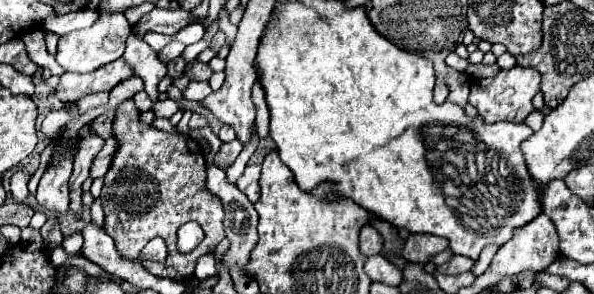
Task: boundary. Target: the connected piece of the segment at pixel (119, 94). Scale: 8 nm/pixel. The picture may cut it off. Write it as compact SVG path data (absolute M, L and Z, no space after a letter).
M133 75L133 79L125 79L125 83L117 83L117 87L113 87L109 103L111 107L117 107L119 103L123 103L125 99L131 99L139 91L143 91L143 79Z

